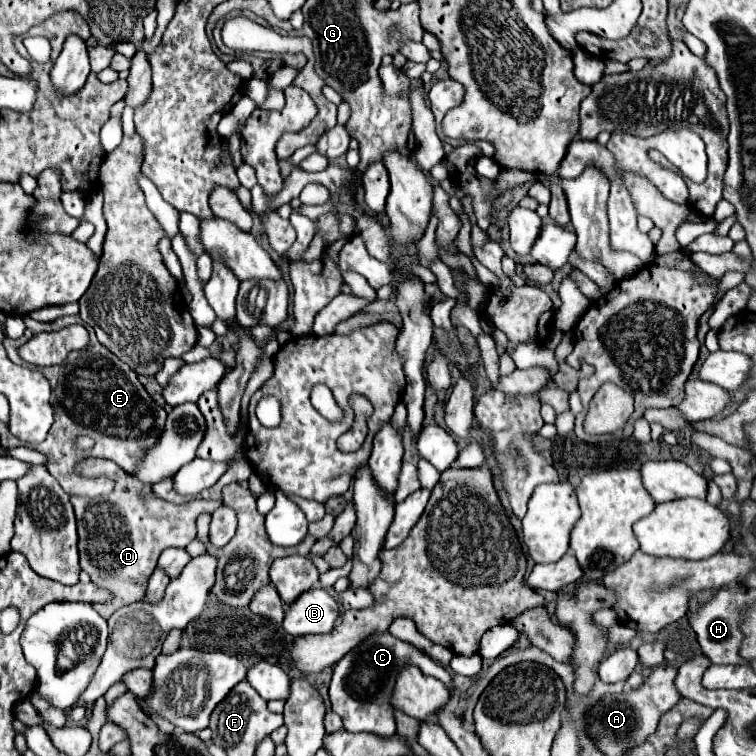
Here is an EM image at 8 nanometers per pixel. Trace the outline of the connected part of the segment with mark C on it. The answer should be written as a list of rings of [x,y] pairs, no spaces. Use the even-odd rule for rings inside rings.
[[[376,632],[368,636],[356,648],[352,648],[340,662],[336,662],[332,672],[332,682],[330,682],[330,702],[332,702],[332,710],[342,718],[344,730],[372,732],[386,738],[392,736],[396,732],[396,722],[394,722],[394,708],[390,704],[390,694],[398,672],[410,664],[442,680],[450,690],[454,690],[450,674],[438,662],[434,662],[412,644],[398,640],[388,632],[384,634]]]

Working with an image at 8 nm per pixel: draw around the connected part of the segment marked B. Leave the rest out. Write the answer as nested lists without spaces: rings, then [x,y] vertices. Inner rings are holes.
[[[312,588],[286,608],[286,618],[282,626],[290,636],[326,634],[334,628],[338,616],[338,602],[326,590]]]

